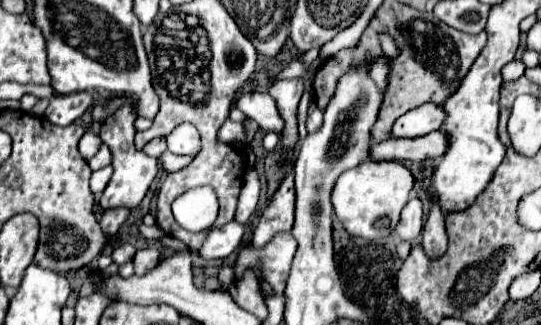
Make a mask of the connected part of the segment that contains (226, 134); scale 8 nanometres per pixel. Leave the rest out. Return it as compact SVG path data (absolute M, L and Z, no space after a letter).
M227 120L221 128L219 128L219 136L217 136L219 142L243 142L245 144L245 126L241 122L233 122L233 120Z

